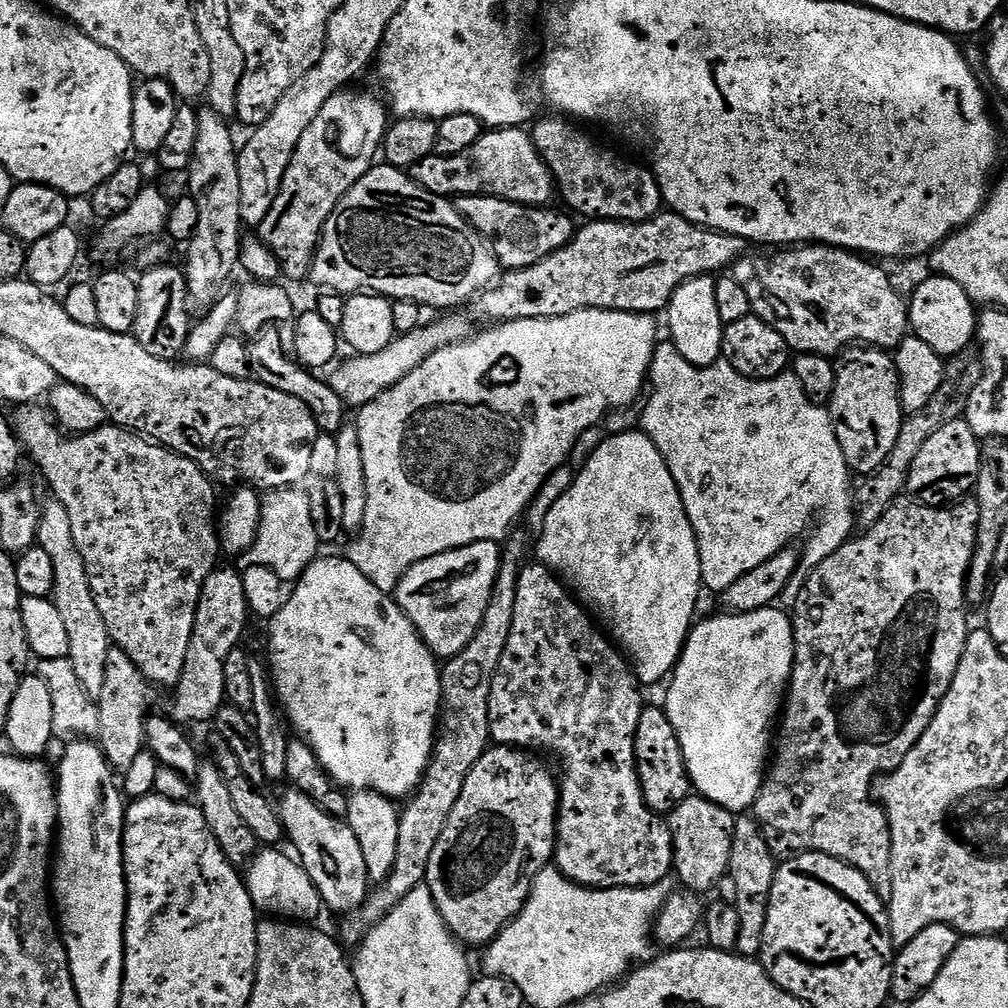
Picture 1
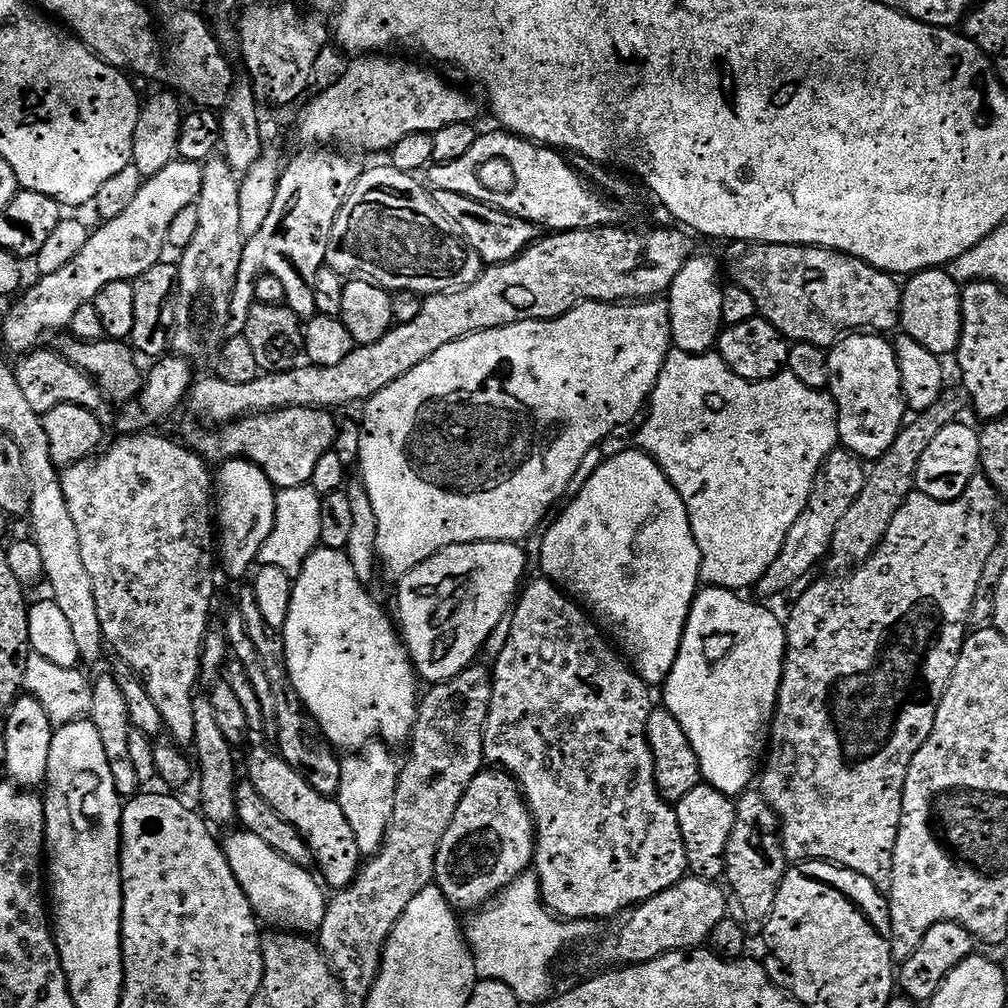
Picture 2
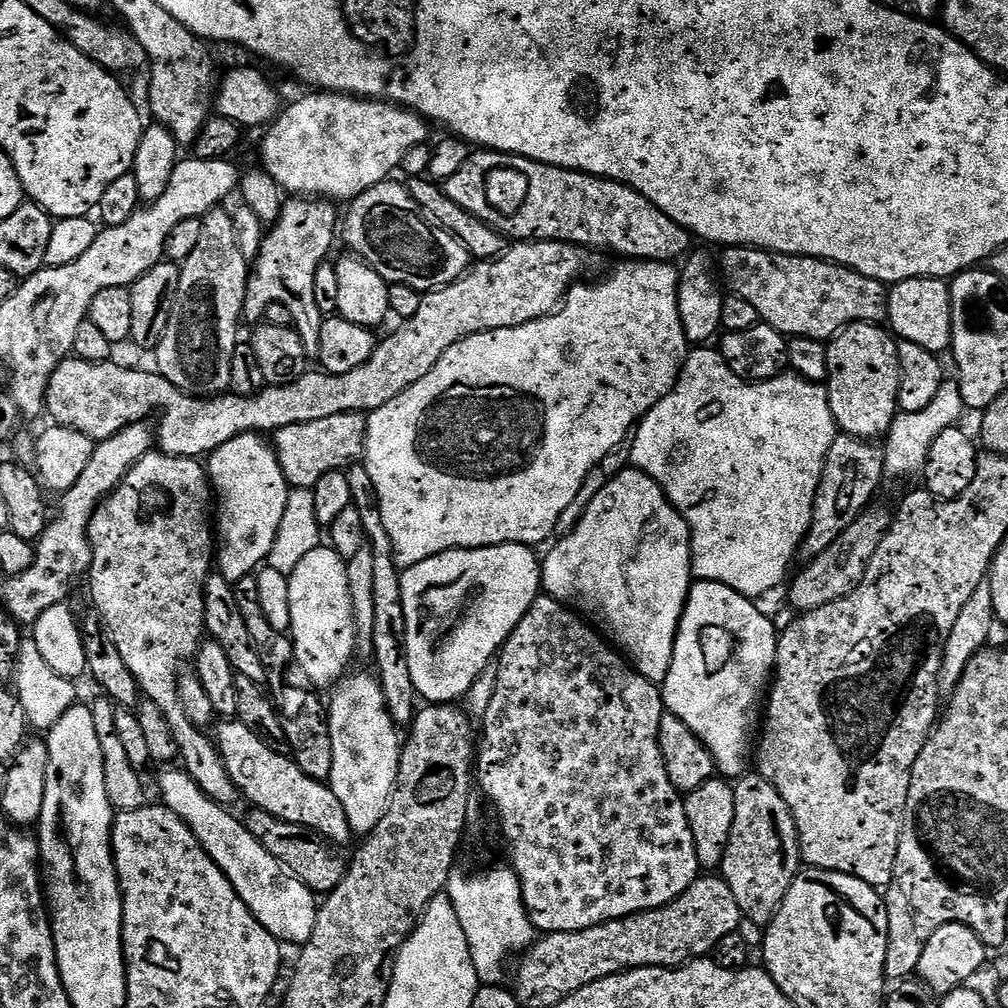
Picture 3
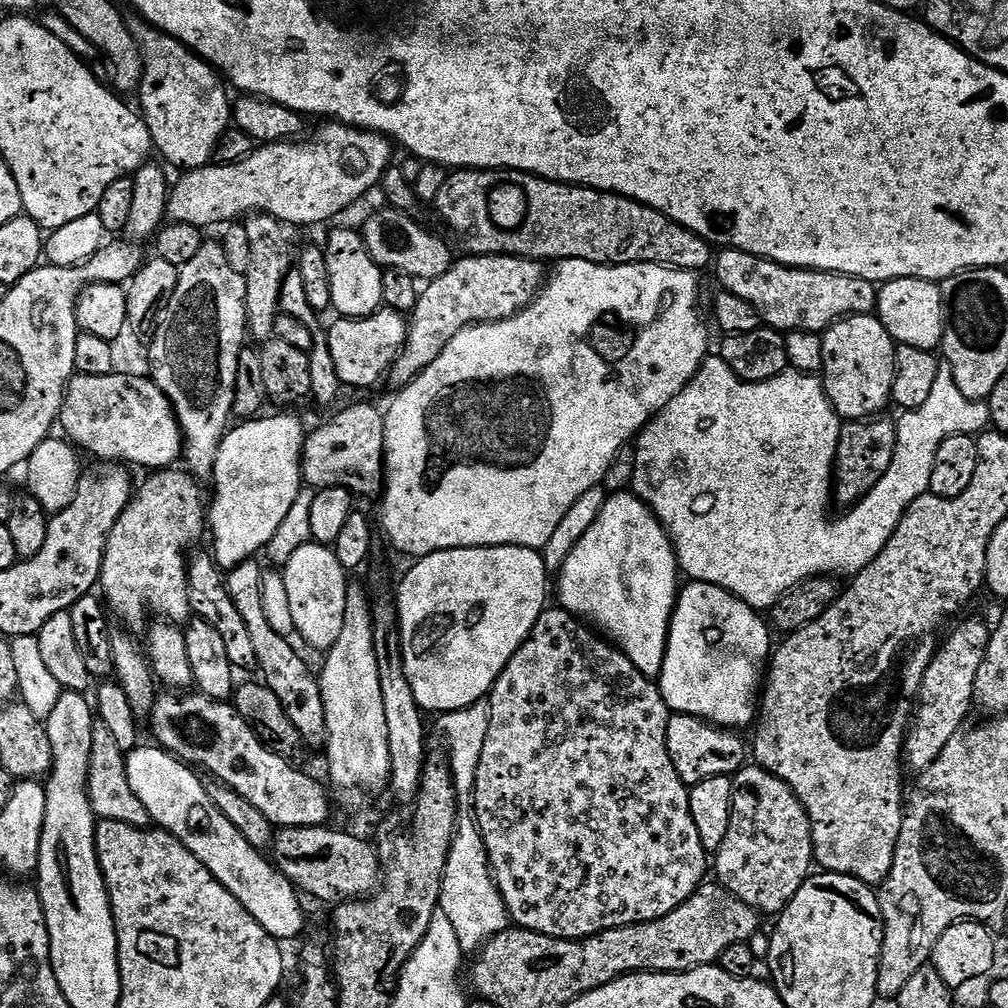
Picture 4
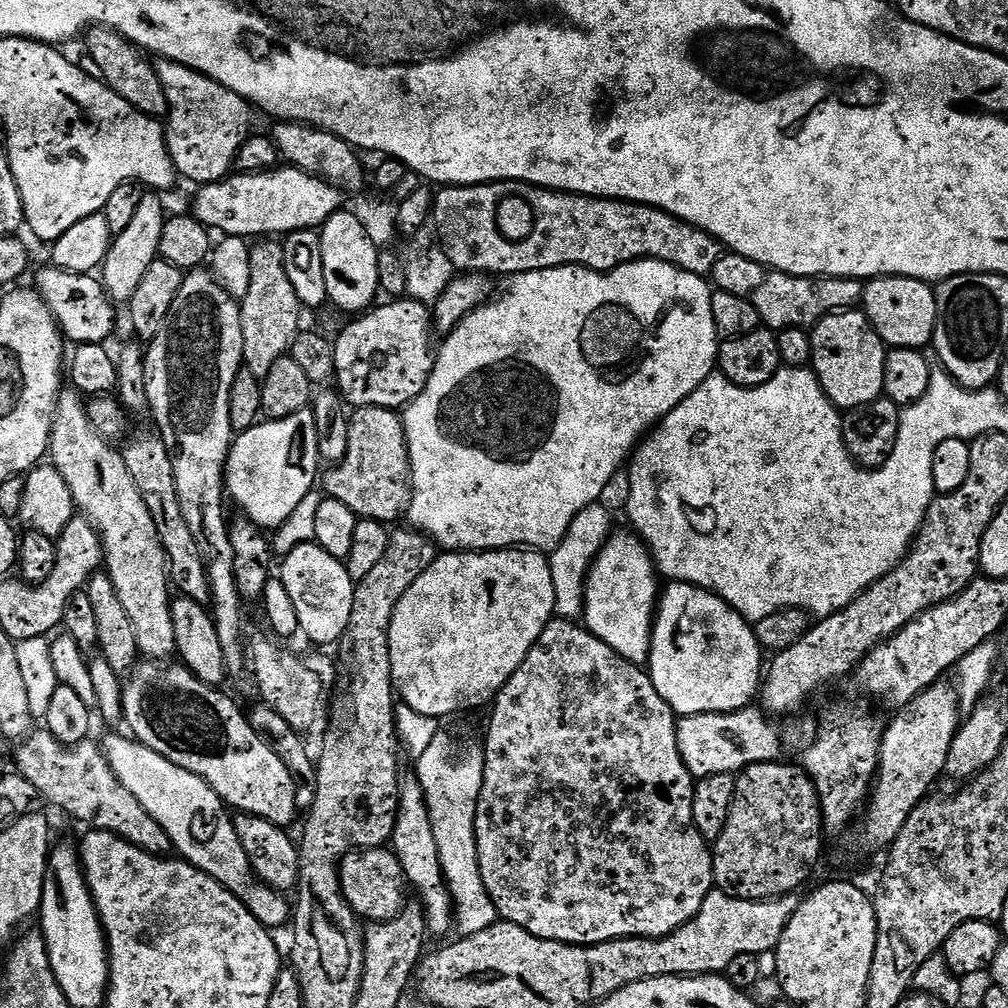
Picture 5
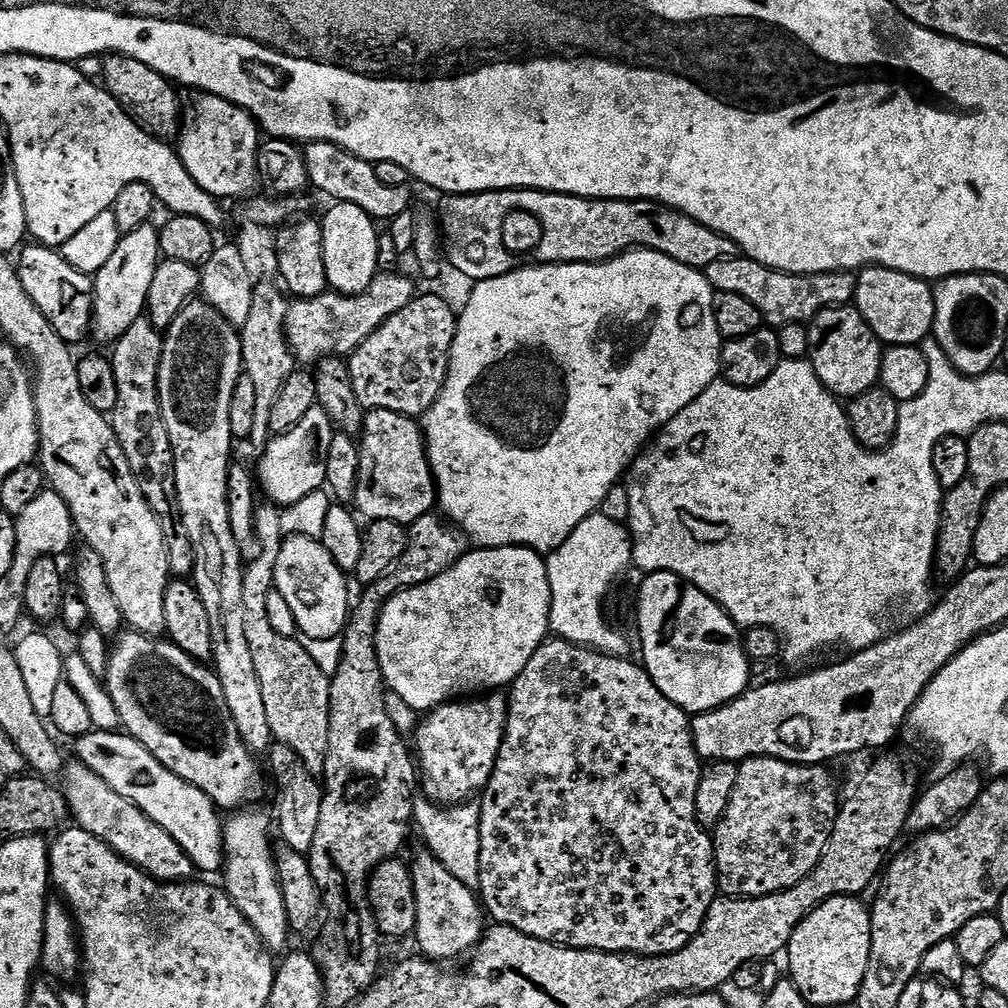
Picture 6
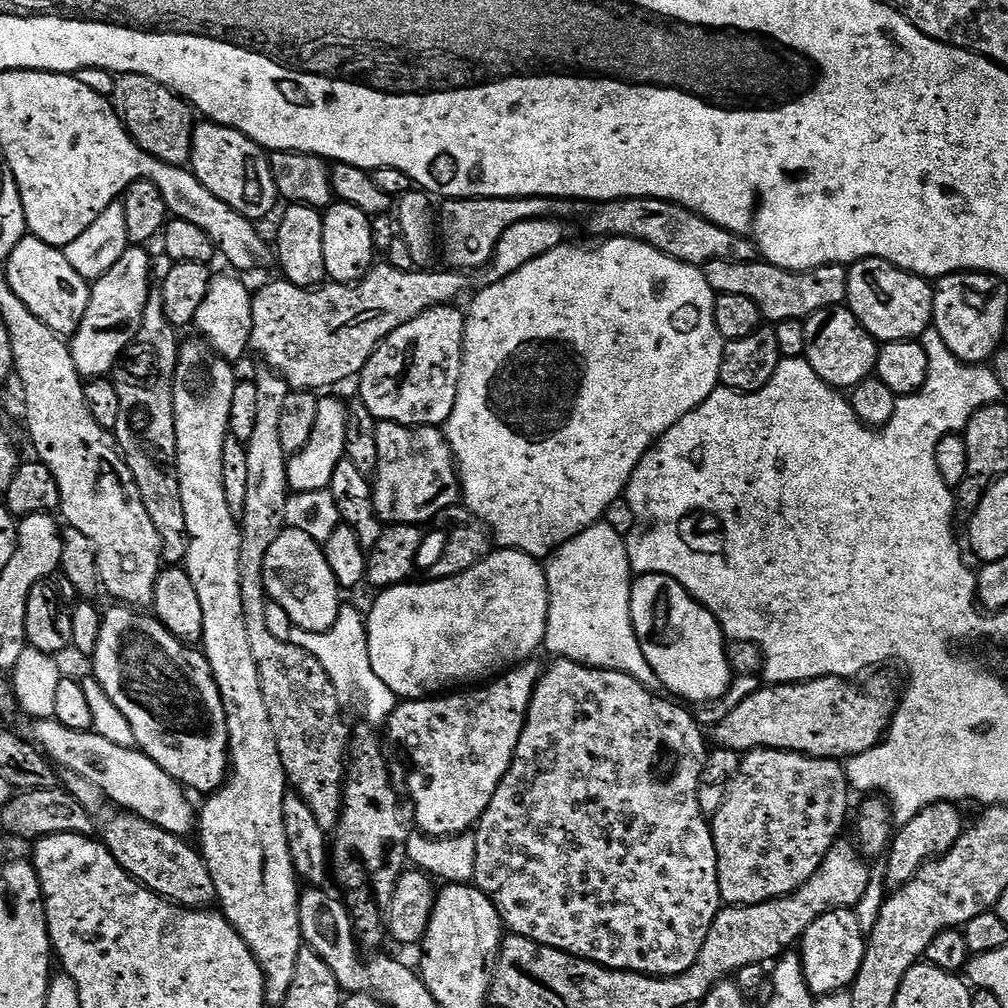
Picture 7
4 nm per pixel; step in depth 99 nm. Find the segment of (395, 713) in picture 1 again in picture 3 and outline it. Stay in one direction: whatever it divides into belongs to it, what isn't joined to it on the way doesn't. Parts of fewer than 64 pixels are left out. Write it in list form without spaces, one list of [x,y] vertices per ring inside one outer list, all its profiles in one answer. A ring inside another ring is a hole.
[[[331,546],[310,550],[288,577],[290,586],[290,635],[298,666],[317,689],[331,689],[349,671],[352,651],[358,648],[356,619],[350,606],[346,582],[347,563]]]

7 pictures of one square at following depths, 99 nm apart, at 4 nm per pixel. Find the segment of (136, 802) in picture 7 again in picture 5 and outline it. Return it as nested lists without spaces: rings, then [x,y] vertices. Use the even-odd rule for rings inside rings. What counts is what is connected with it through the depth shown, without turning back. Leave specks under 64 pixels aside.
[[[108,736],[102,740],[104,757],[110,762],[122,786],[126,786],[126,790],[130,790],[130,794],[134,794],[134,798],[138,798],[138,802],[146,806],[150,818],[154,818],[154,822],[158,822],[158,826],[166,830],[166,834],[172,839],[173,849],[188,863],[213,876],[221,886],[229,888],[265,928],[277,930],[276,928],[282,927],[283,924],[285,927],[290,920],[289,901],[287,904],[284,901],[287,899],[281,893],[257,881],[256,874],[252,871],[252,863],[246,858],[246,850],[242,850],[242,842],[238,842],[238,834],[232,825],[233,817],[220,795],[205,780],[198,778],[198,774],[190,774],[190,770],[182,770],[182,766],[174,766],[174,762],[162,758],[162,754],[150,750],[139,740],[124,736]]]

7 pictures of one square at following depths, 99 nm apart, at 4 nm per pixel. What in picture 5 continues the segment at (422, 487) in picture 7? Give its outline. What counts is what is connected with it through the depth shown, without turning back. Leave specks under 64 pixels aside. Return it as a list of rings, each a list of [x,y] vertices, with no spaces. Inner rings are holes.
[[[358,408],[351,417],[346,458],[323,473],[323,491],[342,506],[350,506],[357,518],[403,521],[412,501],[412,467],[401,413],[391,408]]]

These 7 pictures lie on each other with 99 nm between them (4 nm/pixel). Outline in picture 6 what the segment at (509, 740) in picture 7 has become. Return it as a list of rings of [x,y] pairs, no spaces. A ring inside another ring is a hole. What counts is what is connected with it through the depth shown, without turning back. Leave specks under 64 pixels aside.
[[[484,694],[479,698],[464,698],[434,708],[417,723],[414,752],[418,757],[418,772],[422,777],[422,792],[437,804],[451,806],[471,801],[490,782],[502,738],[508,722],[508,698],[504,694]]]

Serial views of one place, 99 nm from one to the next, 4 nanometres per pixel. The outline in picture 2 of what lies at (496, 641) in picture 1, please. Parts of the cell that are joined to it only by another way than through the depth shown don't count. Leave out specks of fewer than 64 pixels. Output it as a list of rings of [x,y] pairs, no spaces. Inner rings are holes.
[[[473,666],[427,690],[416,709],[408,761],[403,761],[398,772],[394,814],[384,844],[361,867],[356,881],[327,901],[326,918],[322,918],[318,933],[320,948],[332,973],[340,979],[344,995],[357,1002],[367,1000],[378,978],[384,944],[398,918],[410,901],[435,881],[438,846],[450,830],[462,794],[486,764],[484,727],[490,714],[491,671]]]

